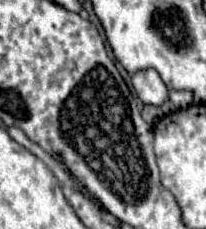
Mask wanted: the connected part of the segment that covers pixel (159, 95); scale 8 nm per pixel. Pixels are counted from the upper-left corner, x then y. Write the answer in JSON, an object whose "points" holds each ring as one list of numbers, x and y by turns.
{"points":[[141,70,133,74,133,88,143,104,161,106,169,98,169,90,155,70]]}

